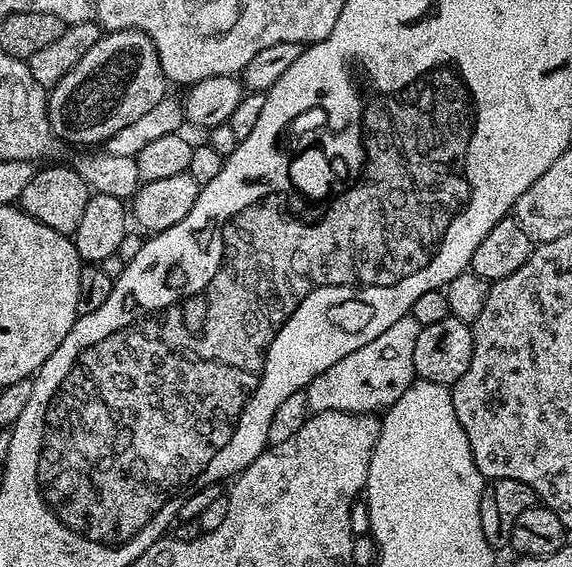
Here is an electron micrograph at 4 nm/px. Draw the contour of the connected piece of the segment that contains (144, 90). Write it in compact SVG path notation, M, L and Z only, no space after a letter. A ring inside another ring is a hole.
M119 29L108 32L93 43L84 57L50 90L47 118L60 142L72 141L75 145L95 147L98 141L99 144L106 143L113 135L117 135L121 127L129 127L129 123L141 119L145 111L153 111L153 107L157 107L157 103L168 92L167 88L168 82L161 71L159 56L149 35L140 29Z

